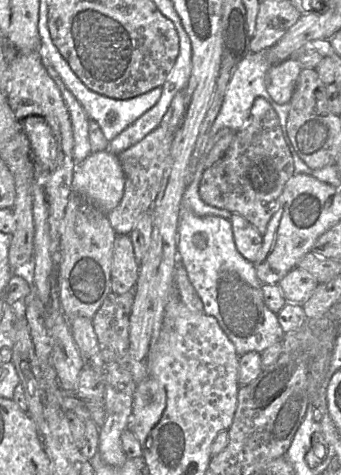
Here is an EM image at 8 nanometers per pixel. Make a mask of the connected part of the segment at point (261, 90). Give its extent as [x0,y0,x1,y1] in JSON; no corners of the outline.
[210,52,314,177]

